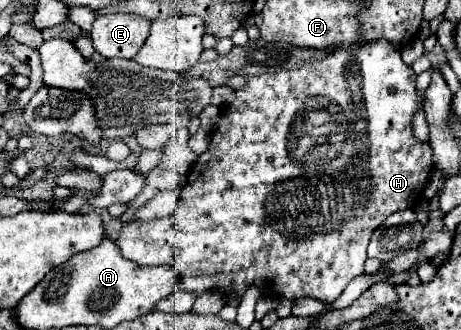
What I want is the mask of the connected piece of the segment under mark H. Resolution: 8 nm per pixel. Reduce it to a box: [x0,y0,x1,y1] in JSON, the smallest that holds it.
[116,41,432,303]

